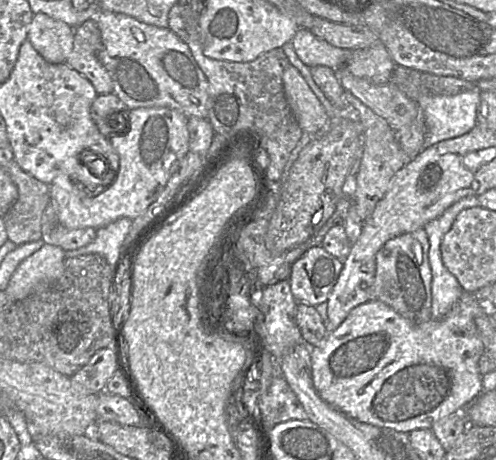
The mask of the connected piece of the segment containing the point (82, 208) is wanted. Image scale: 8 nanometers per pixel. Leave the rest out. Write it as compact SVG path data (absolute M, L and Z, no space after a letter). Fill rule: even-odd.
M165 107L129 109L126 113L129 130L121 137L110 137L120 162L115 181L102 193L88 197L79 193L65 175L49 185L59 220L67 229L99 229L120 219L134 220L158 198L171 174L190 151L188 118L180 111Z

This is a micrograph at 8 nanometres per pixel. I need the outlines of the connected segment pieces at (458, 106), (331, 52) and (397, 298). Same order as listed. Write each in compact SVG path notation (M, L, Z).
M475 88L457 95L444 96L431 93L418 94L417 103L424 114L424 149L435 144L460 137L475 127L477 122L477 111L480 102L480 89Z
M299 28L291 42L299 59L309 67L340 69L352 54L352 50L335 48L317 38L309 29Z
M423 228L388 240L376 254L376 273L373 299L390 306L414 324L431 318L431 280L429 240Z

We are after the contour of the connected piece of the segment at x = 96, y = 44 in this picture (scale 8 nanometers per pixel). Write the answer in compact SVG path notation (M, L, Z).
M89 19L74 28L73 49L65 64L89 80L98 95L113 94L111 77L98 58L101 49L102 40L100 30L95 20Z

